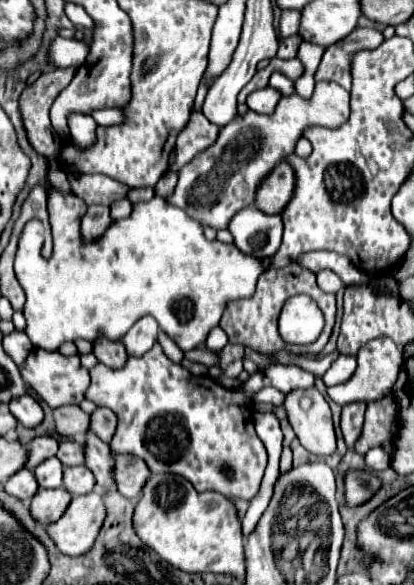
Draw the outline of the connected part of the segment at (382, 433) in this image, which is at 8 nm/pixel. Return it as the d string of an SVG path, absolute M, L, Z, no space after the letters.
M393 396L369 402L361 436L355 442L355 452L365 454L369 448L387 442L387 438L395 434L395 422L397 422L397 402Z

